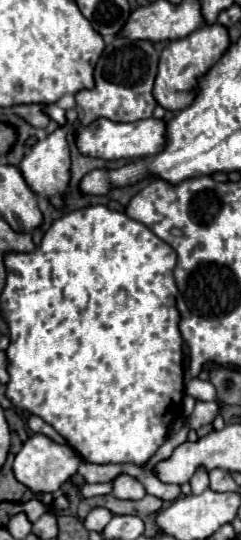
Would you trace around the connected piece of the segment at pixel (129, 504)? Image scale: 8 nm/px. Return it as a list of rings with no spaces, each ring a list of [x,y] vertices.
[[[102,495],[102,497],[90,497],[90,499],[82,499],[78,505],[78,519],[82,521],[90,509],[94,507],[106,507],[110,509],[114,515],[136,515],[136,517],[146,517],[152,513],[158,513],[162,509],[164,501],[152,495],[146,495],[138,501],[120,501],[114,495]]]

